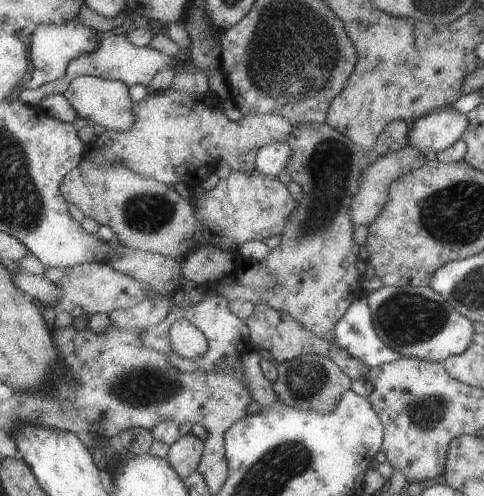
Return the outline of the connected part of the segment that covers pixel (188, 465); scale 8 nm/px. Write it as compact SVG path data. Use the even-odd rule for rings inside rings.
M190 431L183 434L182 438L179 438L175 444L170 446L167 460L183 480L198 471L205 444L205 441Z

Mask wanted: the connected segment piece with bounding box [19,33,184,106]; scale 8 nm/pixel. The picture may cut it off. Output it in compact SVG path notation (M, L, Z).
M113 34L101 41L101 46L95 52L85 53L81 56L75 57L68 66L67 74L63 80L57 80L57 82L51 82L51 84L45 84L37 90L25 89L19 95L19 98L27 104L33 106L39 106L40 102L49 95L61 94L66 92L69 85L75 80L75 78L83 75L93 75L101 78L111 79L114 81L123 81L126 85L135 86L135 84L142 84L143 86L149 86L149 82L158 72L161 72L166 66L171 66L176 69L180 68L184 62L181 62L181 57L169 58L165 54L153 50L149 47L135 46L135 43L130 41L127 34Z

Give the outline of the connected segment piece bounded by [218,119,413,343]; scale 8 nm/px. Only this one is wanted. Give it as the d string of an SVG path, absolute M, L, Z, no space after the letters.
M395 120L383 130L381 138L375 142L373 148L355 144L347 135L341 134L329 124L304 123L294 125L294 130L288 140L289 146L295 150L294 162L287 168L291 179L301 186L298 196L298 208L287 222L285 231L281 234L279 246L274 248L264 263L270 267L284 284L281 289L272 292L257 291L256 289L241 285L233 276L218 284L218 293L230 302L243 300L253 305L271 306L274 310L289 314L296 322L305 326L320 338L329 343L336 343L336 329L343 316L351 309L358 298L365 294L361 287L363 275L357 268L361 247L355 242L353 230L355 224L351 216L351 204L362 182L363 170L366 170L377 158L388 152L395 152L397 148L409 145L409 132L413 121Z

